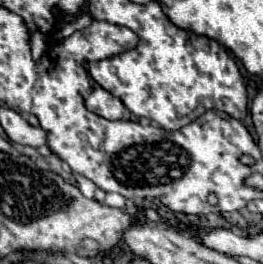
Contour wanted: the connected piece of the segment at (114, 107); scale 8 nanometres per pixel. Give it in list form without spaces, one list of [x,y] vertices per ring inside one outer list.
[[[96,85],[96,87],[92,89],[92,93],[88,95],[86,107],[88,107],[92,113],[104,117],[104,119],[122,119],[124,113],[126,113],[124,103],[122,103],[118,97],[110,95],[106,89],[98,87],[98,85]]]

